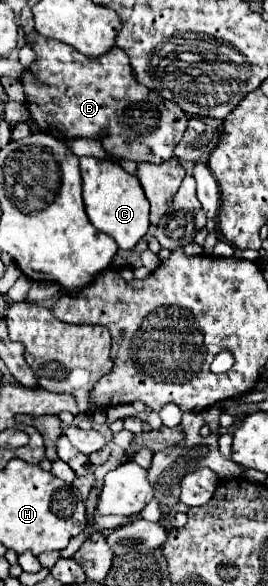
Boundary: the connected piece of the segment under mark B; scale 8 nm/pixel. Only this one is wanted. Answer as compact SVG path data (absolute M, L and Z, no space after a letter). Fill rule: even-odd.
M38 33L26 39L34 41L32 49L38 61L24 69L20 81L24 83L28 109L44 133L62 141L76 137L98 139L114 161L158 165L174 155L188 117L176 103L148 99L146 87L136 81L124 49L112 47L104 55L88 57L62 41L38 37ZM102 131L106 131L104 137L100 137Z

